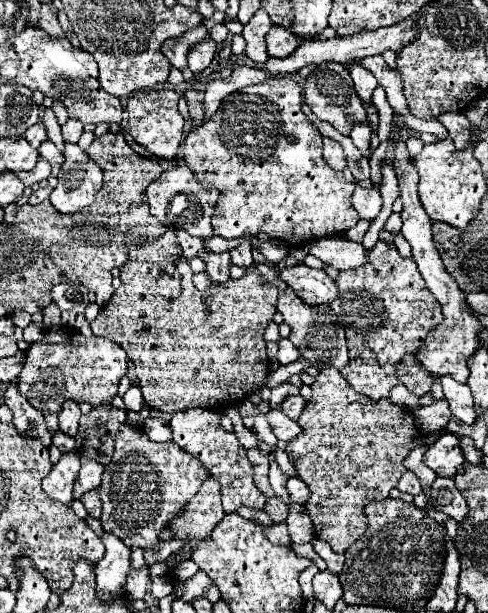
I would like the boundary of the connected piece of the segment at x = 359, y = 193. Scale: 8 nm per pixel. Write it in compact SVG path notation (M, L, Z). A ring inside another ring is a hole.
M355 185L353 207L361 219L373 221L381 211L381 193L377 189L363 189L361 185Z

